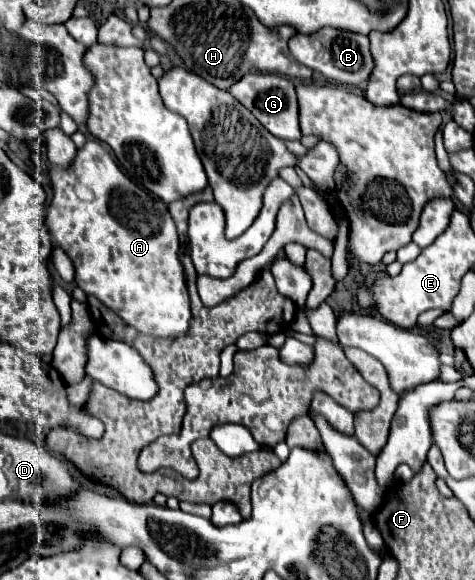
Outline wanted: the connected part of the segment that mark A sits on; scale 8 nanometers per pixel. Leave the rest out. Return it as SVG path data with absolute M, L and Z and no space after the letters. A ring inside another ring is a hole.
M87 140L85 146L77 150L77 156L69 170L61 170L61 166L51 166L51 162L47 162L47 174L53 186L53 200L47 208L47 226L59 246L73 260L75 284L85 294L101 300L127 326L133 326L141 334L155 338L185 336L191 322L191 304L185 286L183 266L177 256L179 238L167 204L161 198L153 198L147 190L131 182L97 140ZM77 186L89 188L93 200L79 198Z

